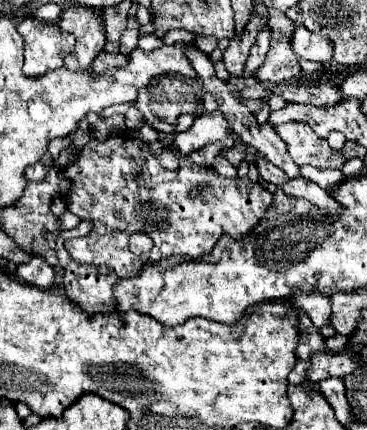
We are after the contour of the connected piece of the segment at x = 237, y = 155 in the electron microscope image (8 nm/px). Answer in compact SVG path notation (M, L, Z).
M236 142L226 154L224 158L232 162L232 166L238 166L242 160L244 160L244 150L246 150L246 144L244 142Z

